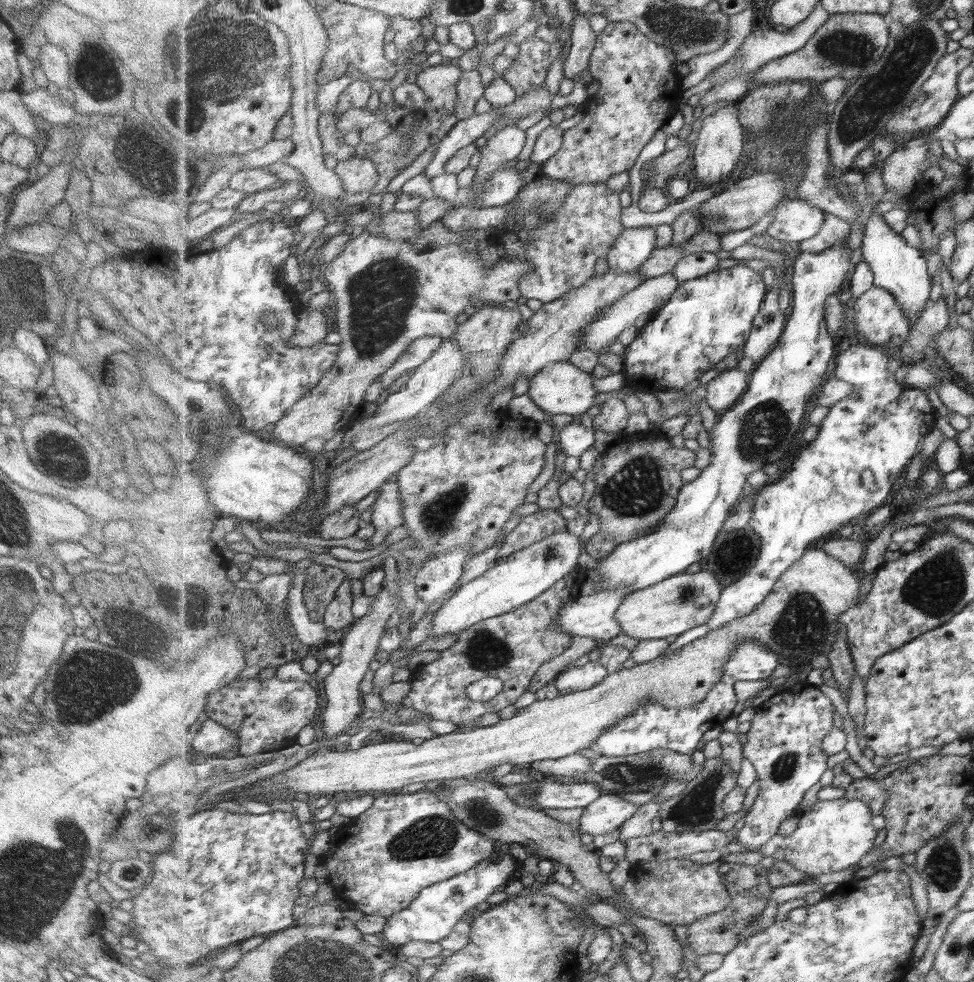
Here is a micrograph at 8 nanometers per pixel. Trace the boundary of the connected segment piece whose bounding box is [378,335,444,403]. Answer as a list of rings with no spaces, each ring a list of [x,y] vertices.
[[[441,335],[428,336],[417,339],[411,346],[402,354],[402,358],[398,360],[387,372],[379,378],[383,384],[383,391],[379,396],[379,403],[385,403],[389,398],[387,388],[389,384],[393,384],[397,378],[405,376],[407,372],[413,372],[422,364],[425,364],[439,350],[439,347],[444,343],[444,338]]]

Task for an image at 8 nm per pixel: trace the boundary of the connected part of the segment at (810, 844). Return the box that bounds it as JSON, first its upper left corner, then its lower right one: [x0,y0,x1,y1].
[757,796,878,879]

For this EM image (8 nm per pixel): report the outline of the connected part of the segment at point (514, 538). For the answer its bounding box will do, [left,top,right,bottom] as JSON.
[498,509,567,562]

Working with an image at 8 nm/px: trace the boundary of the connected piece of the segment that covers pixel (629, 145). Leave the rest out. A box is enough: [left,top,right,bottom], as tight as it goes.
[541,22,685,185]

